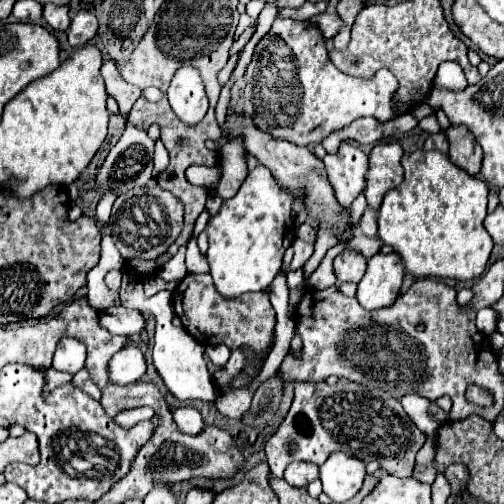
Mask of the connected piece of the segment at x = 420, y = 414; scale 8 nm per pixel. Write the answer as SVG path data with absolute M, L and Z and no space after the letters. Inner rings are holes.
M404 395L404 399L400 399L400 403L402 403L404 411L408 413L408 417L416 423L416 427L418 427L422 433L426 433L426 435L436 435L436 431L438 431L438 427L440 427L442 423L438 423L438 421L434 421L434 419L430 417L430 413L428 413L430 401L428 401L428 399L424 399L424 397L420 397L420 395Z

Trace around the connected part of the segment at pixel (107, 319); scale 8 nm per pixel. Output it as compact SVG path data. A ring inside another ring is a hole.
M112 305L100 313L100 327L112 335L138 335L144 329L144 317L136 309L126 309L122 305Z

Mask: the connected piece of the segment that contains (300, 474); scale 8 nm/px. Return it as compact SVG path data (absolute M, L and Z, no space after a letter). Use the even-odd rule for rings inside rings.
M290 463L284 471L284 479L294 487L306 487L310 481L318 479L318 467L312 463Z

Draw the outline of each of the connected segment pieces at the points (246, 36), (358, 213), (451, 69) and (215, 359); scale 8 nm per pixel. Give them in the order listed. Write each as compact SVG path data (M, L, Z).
M248 27L243 34L239 37L237 41L235 41L229 51L229 57L233 54L239 52L243 47L247 44L247 42L251 39L256 29L252 27Z
M364 193L352 203L352 207L350 207L350 215L352 215L352 229L356 229L358 227L358 221L360 221L360 217L362 217L362 213L364 213L364 209L368 207L368 203L366 203L366 199L364 199Z
M446 61L446 63L442 63L438 67L438 73L436 73L434 83L438 87L446 87L450 91L460 91L460 89L464 89L468 85L462 67L456 65L456 63L452 63L452 61Z
M208 345L206 347L206 355L210 357L210 361L214 365L222 367L228 361L228 357L230 357L230 349L226 345Z

